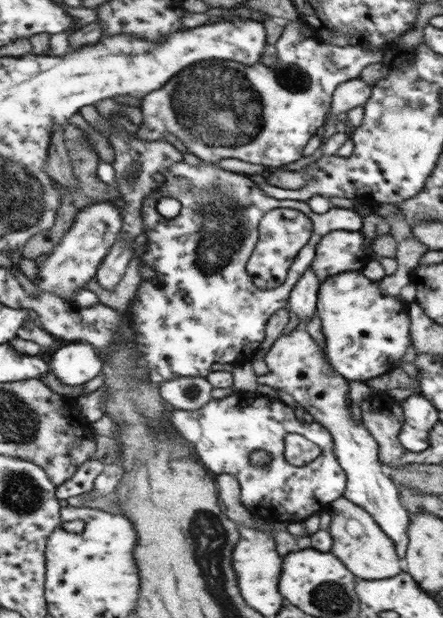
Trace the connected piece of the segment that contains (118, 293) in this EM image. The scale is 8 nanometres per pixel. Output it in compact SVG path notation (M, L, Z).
M138 257L132 258L126 263L124 273L110 295L106 290L101 289L95 277L87 281L83 288L95 293L100 304L108 306L122 314L128 310L127 306L133 300L135 291L141 280L138 265Z

